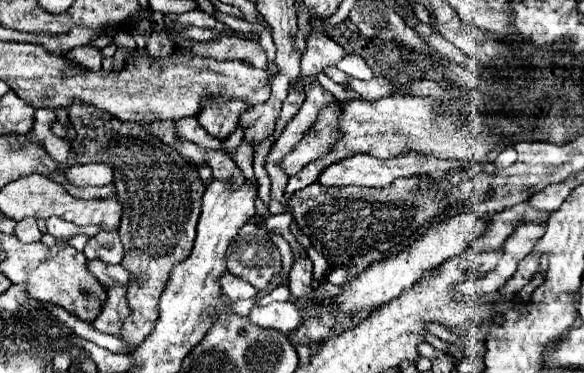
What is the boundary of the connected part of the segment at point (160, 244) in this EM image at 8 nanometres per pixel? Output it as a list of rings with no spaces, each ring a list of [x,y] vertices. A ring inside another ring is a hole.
[[[79,100],[69,106],[69,120],[77,130],[77,138],[73,140],[77,164],[105,162],[111,164],[115,172],[115,192],[123,204],[119,236],[125,256],[121,266],[129,272],[135,272],[137,278],[133,284],[135,288],[129,288],[125,294],[131,312],[123,320],[119,334],[127,348],[125,354],[129,354],[149,336],[155,326],[159,296],[167,286],[171,268],[191,254],[195,228],[201,214],[201,198],[207,186],[199,180],[199,172],[193,164],[187,164],[187,160],[177,150],[169,148],[151,132],[147,132],[143,124],[123,122]]]

